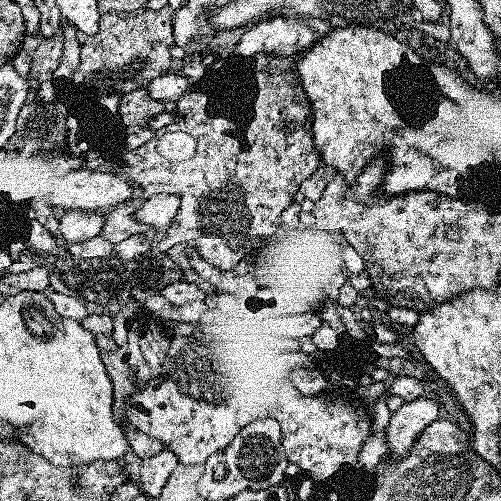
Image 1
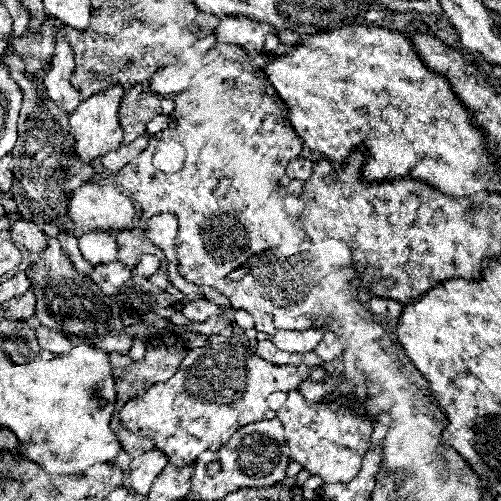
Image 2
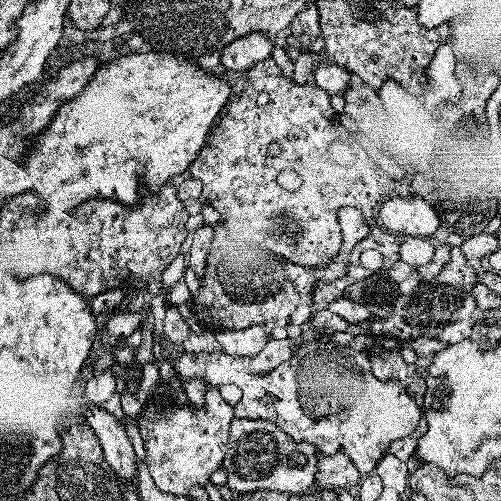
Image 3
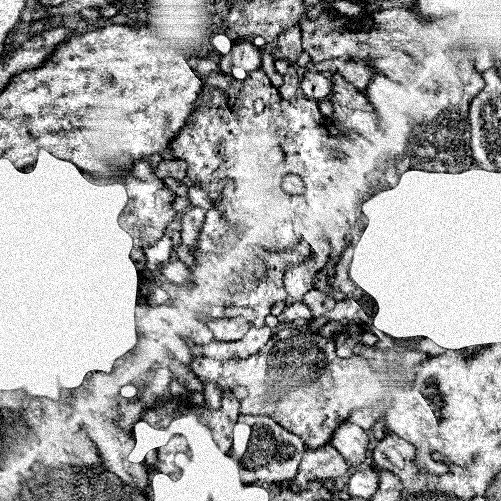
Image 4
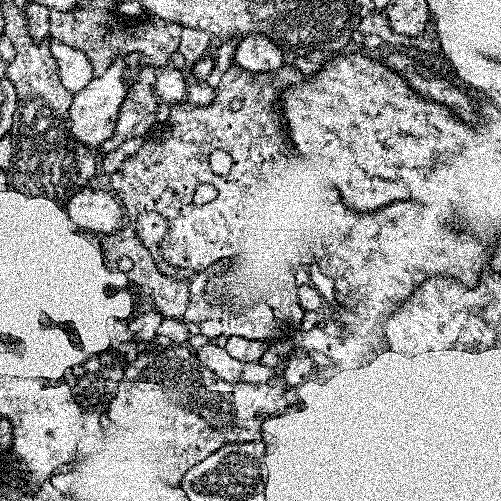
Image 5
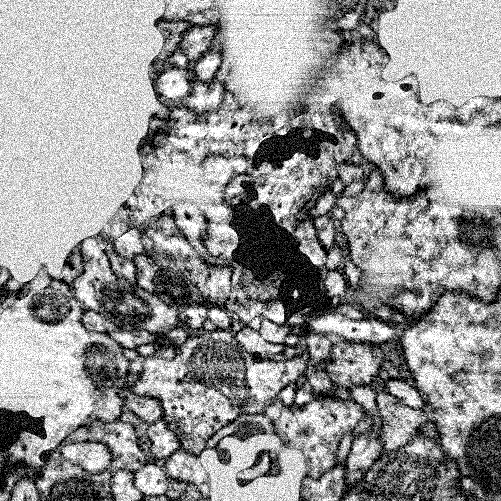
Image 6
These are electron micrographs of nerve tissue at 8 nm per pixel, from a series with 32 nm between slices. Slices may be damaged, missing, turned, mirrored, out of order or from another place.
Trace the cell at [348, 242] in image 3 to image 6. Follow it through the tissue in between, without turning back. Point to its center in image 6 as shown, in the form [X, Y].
[191, 220]

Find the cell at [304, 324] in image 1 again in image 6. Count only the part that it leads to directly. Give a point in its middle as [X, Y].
[272, 333]

